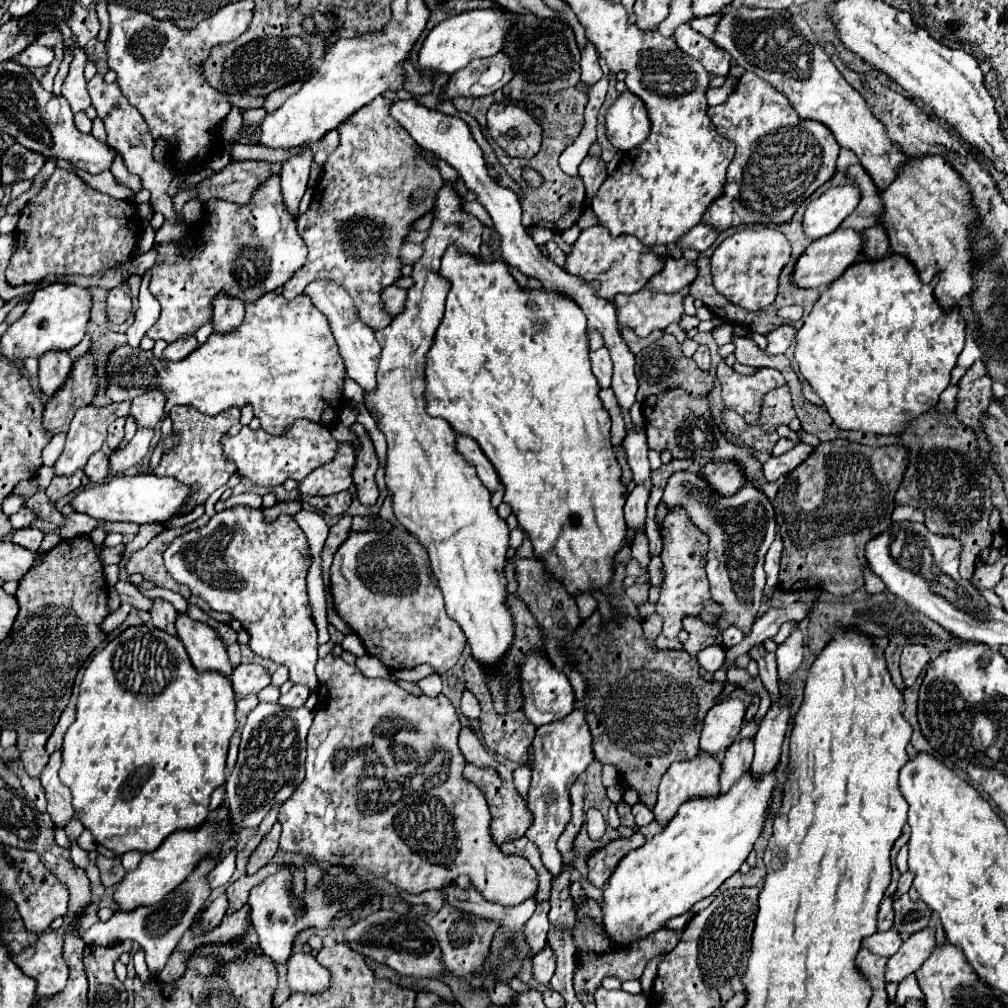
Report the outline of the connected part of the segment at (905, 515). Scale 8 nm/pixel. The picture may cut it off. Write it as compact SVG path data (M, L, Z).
M896 506L892 512L892 521L900 522L900 520L922 522L924 520L924 514L920 514L920 510L912 510L910 506Z

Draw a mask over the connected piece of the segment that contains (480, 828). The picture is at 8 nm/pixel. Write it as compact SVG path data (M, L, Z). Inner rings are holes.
M334 654L316 662L316 676L318 704L306 738L306 776L292 798L280 806L280 850L300 852L320 864L364 868L408 894L446 888L458 876L468 876L488 902L516 906L532 898L538 888L538 874L524 858L504 854L498 848L488 824L488 802L480 788L462 774L466 760L458 748L460 720L452 702L444 694L436 698L412 696L390 678L366 678L354 664L346 664ZM436 752L440 752L440 762L430 762Z

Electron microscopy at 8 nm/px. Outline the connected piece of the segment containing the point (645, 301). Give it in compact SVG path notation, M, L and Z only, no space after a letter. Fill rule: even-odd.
M642 288L630 296L614 296L618 328L632 328L638 338L646 338L652 330L664 330L684 314L682 298L686 294L688 288L678 294L660 294Z

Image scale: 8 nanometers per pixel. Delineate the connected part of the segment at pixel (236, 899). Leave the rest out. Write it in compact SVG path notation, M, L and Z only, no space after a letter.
M268 864L268 866L260 868L256 874L252 874L252 876L240 876L236 882L232 882L232 884L226 888L228 902L230 902L230 908L228 908L226 914L232 914L232 912L240 910L242 906L246 904L246 900L248 900L248 892L250 892L254 886L258 886L264 878L276 874L276 872L282 870L282 868L284 868L282 864Z

